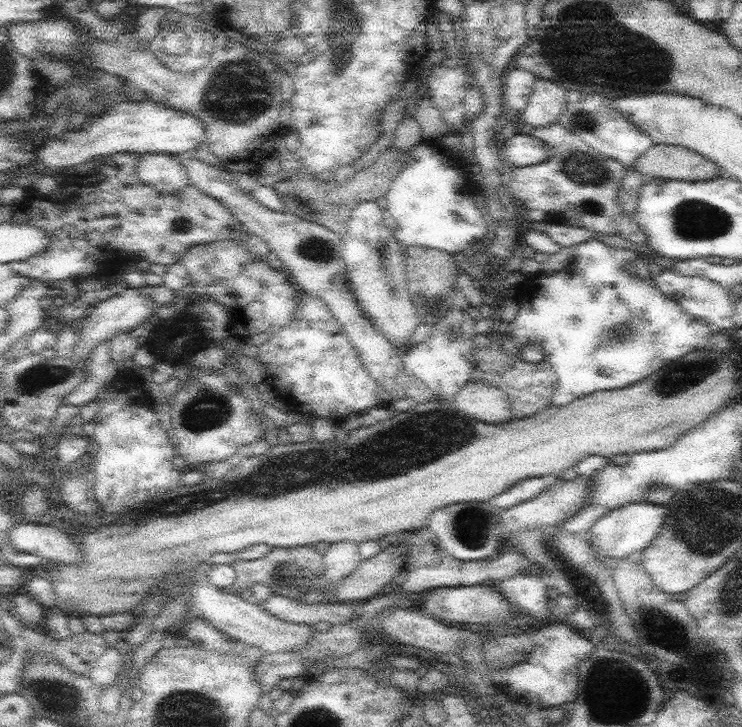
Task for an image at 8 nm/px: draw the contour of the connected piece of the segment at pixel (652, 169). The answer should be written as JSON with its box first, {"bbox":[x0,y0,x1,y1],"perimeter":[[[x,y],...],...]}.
{"bbox":[634,144,720,183],"perimeter":[[[656,144],[634,164],[636,172],[648,183],[656,178],[680,181],[710,180],[716,178],[720,168],[712,160],[676,145]]]}

